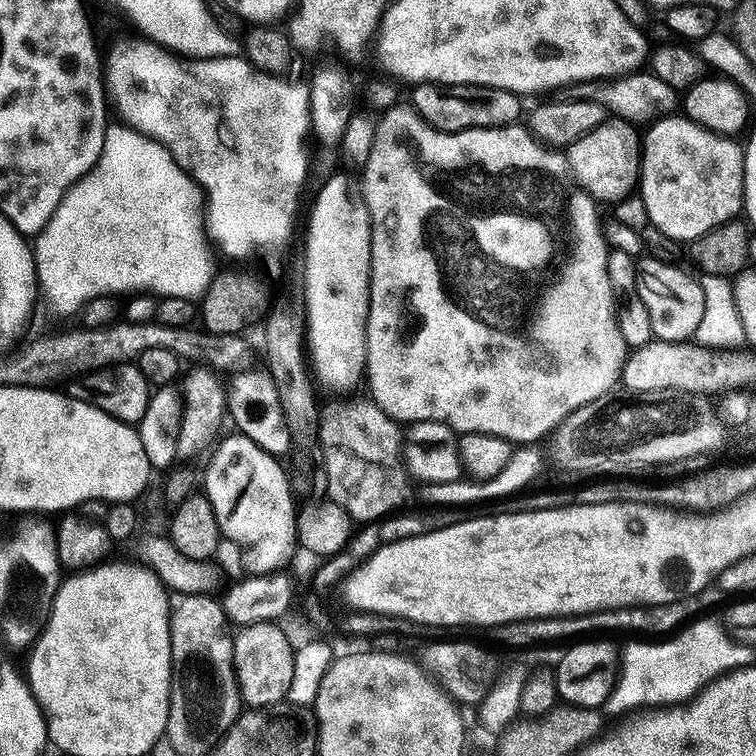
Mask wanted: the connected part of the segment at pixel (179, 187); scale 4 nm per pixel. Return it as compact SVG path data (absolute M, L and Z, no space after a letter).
M109 127L108 132L104 135L102 154L98 158L96 165L64 195L58 210L54 210L50 222L46 222L46 226L41 232L36 233L34 237L38 292L42 300L44 298L45 302L48 303L49 310L56 316L75 317L80 309L84 307L84 304L90 302L90 298L98 298L99 296L116 298L119 297L119 292L144 292L147 288L152 292L160 292L159 295L161 297L177 296L187 300L196 300L203 297L204 293L212 285L214 275L214 267L212 268L213 253L210 251L210 244L206 239L204 230L206 197L200 191L200 185L183 168L179 168L176 165L176 160L164 148L163 144L159 144L157 140L152 140L148 136L143 136L141 132L137 132L134 128L119 127Z

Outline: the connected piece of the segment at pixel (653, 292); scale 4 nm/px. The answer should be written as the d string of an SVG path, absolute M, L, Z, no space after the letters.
M637 259L636 277L638 298L642 298L642 303L646 305L646 311L650 314L653 337L671 344L691 341L698 330L698 322L702 322L702 309L706 306L699 279L695 275L692 277L686 269L679 268L676 264L648 259Z

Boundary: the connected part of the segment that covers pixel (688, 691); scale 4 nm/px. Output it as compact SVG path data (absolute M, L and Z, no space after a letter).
M708 618L697 619L671 638L659 642L626 645L624 656L622 652L618 660L618 675L608 695L607 711L632 712L635 708L656 710L661 706L679 706L699 695L724 673L747 668L753 663L753 649L749 645L740 643L721 621L720 625L716 620L704 619Z

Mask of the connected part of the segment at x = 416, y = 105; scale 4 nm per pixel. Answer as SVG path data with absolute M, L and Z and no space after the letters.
M418 84L411 89L410 107L440 132L461 132L471 128L501 128L517 123L520 100L517 93L481 84Z

